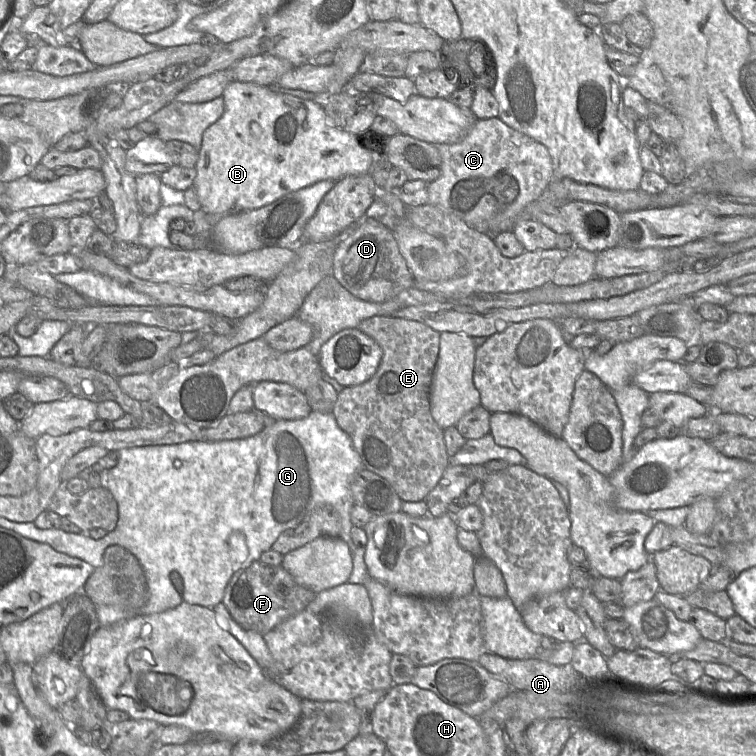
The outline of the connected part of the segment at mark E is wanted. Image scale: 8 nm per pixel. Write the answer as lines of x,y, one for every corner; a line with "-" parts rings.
386,316
368,318
356,328
378,343
383,357
370,380
345,387
338,393
333,414
339,427
350,436
365,468
386,479
402,501
423,501
449,466
444,429
438,426
430,409
430,388
439,355
440,333
421,322

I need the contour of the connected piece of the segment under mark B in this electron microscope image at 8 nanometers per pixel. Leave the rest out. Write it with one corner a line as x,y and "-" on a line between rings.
240,81
230,82
222,98
224,113
203,133
195,166
197,175
192,186
201,209
212,216
259,209
319,181
338,181
348,175
371,172
376,156
360,144
359,136
333,126
324,108
313,100

